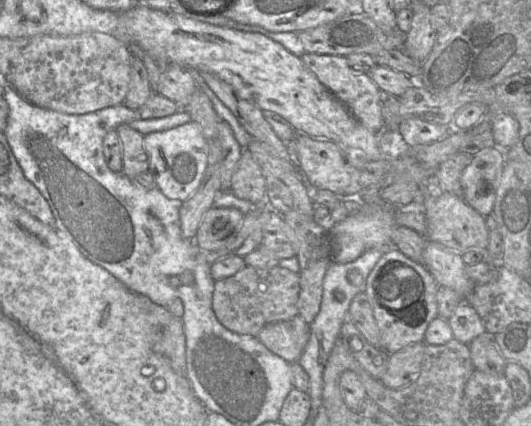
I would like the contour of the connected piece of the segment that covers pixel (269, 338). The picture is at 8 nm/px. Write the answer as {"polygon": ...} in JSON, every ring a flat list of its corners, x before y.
{"polygon":[[299,315,290,320,270,323,257,339,288,363,298,362,310,338,310,325]]}

